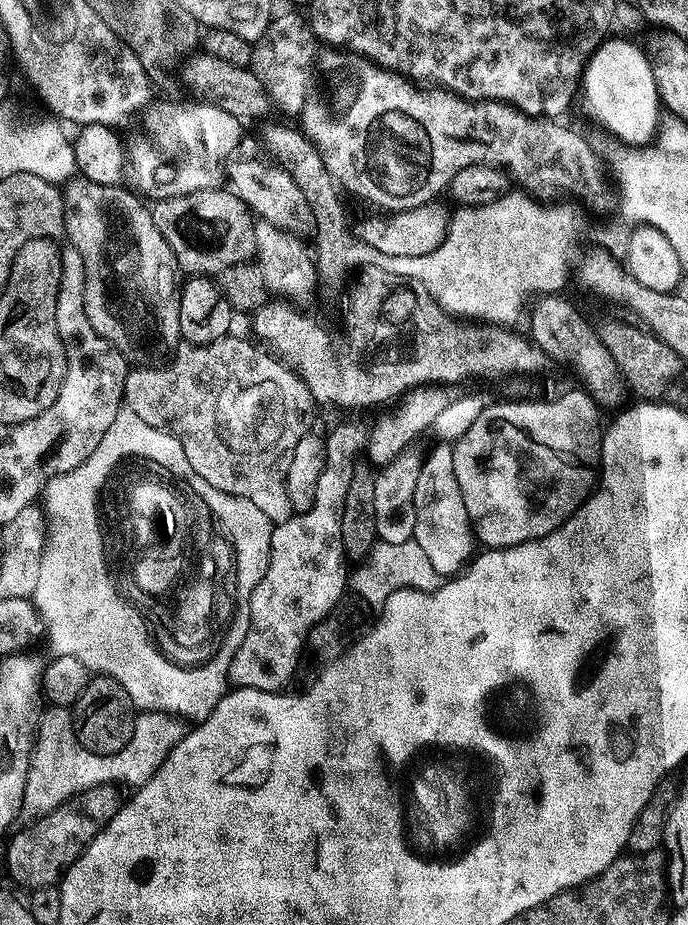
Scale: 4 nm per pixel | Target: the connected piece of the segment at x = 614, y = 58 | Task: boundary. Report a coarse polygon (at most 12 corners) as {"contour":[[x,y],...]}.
{"contour":[[605,39],[578,96],[624,146],[652,143],[662,97],[649,53]]}

